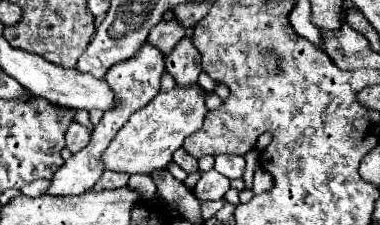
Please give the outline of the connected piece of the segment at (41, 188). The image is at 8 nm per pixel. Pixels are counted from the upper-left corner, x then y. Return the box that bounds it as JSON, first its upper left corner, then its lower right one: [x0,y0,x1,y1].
[21,178,49,198]

